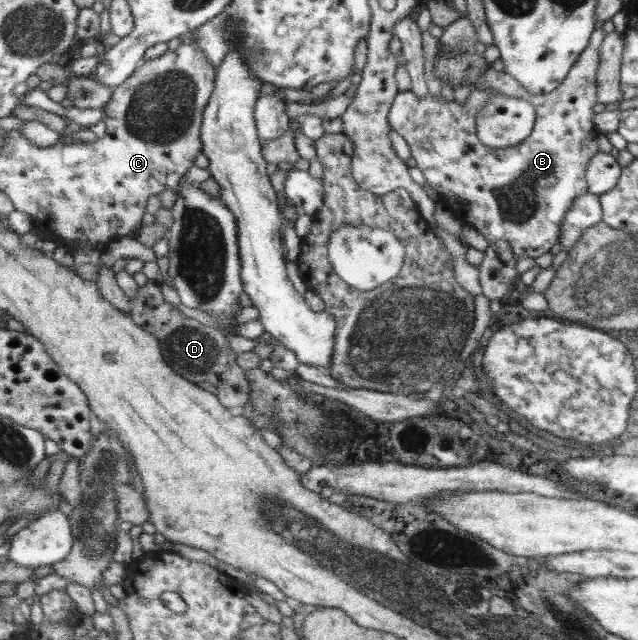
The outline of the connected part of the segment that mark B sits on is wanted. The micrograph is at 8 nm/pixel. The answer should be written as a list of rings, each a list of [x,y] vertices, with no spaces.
[[[596,28],[596,30],[590,35],[588,46],[580,53],[580,56],[576,59],[576,62],[572,65],[572,68],[568,71],[566,78],[554,89],[552,92],[546,94],[532,94],[524,88],[520,82],[515,78],[512,78],[510,74],[506,71],[496,71],[492,67],[485,70],[485,73],[481,76],[481,82],[483,86],[489,90],[489,92],[499,92],[499,94],[505,94],[506,96],[523,98],[530,102],[535,108],[535,126],[533,127],[532,133],[528,138],[525,138],[522,142],[518,143],[516,146],[509,146],[507,148],[490,148],[478,140],[477,130],[476,130],[476,115],[478,111],[487,103],[489,100],[489,94],[486,91],[479,91],[474,89],[463,105],[460,105],[457,101],[448,102],[442,95],[434,96],[428,92],[428,94],[423,98],[419,99],[414,92],[410,91],[399,91],[395,96],[393,105],[389,110],[387,116],[387,122],[390,129],[394,130],[396,133],[400,134],[402,138],[408,143],[411,150],[411,156],[417,162],[417,167],[423,172],[426,182],[431,186],[431,188],[437,192],[440,196],[440,201],[445,204],[452,213],[455,214],[456,218],[459,218],[464,225],[469,225],[478,231],[487,242],[492,242],[493,240],[505,240],[510,243],[511,251],[514,256],[519,258],[536,258],[542,256],[549,252],[550,248],[556,244],[559,240],[559,232],[561,230],[561,222],[564,220],[566,211],[573,205],[574,199],[577,196],[588,193],[588,183],[586,182],[585,172],[590,159],[599,151],[596,145],[596,138],[600,132],[594,126],[594,115],[596,114],[592,107],[598,102],[596,98],[596,77],[598,74],[599,67],[599,54],[602,41],[604,40],[605,34],[602,28]]]

